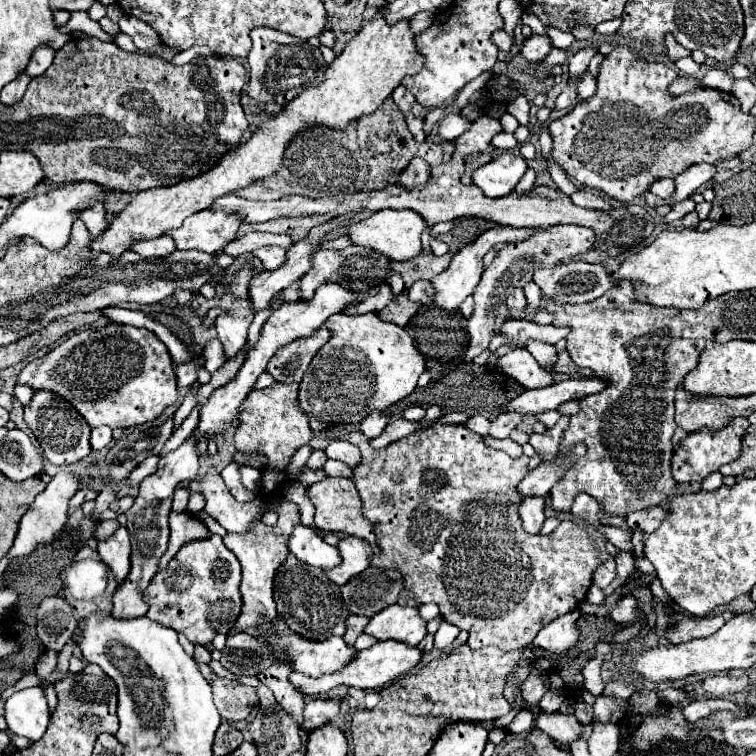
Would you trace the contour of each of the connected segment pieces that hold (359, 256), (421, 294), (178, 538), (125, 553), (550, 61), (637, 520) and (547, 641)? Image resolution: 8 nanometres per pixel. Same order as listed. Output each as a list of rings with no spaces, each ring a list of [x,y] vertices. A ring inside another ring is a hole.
[[[349,246],[343,250],[319,250],[313,256],[313,268],[301,278],[301,286],[299,286],[299,298],[307,300],[313,298],[315,290],[323,284],[341,284],[343,288],[351,290],[351,292],[367,292],[373,286],[379,286],[383,282],[387,282],[387,276],[391,272],[391,258],[387,258],[385,254],[377,252],[377,250],[369,250],[365,246]]]
[[[418,280],[407,290],[407,292],[411,301],[429,305],[429,303],[431,304],[433,294],[435,294],[435,288],[433,288],[430,281]]]
[[[171,512],[169,514],[169,528],[171,528],[169,548],[167,548],[167,552],[159,560],[159,570],[163,570],[169,564],[169,560],[179,552],[179,548],[187,540],[211,536],[209,530],[191,512]]]
[[[119,526],[119,530],[107,538],[105,542],[99,542],[97,552],[101,560],[111,568],[115,580],[119,584],[125,582],[129,570],[131,570],[131,542],[129,542],[129,532]]]
[[[555,48],[549,56],[547,56],[547,60],[543,60],[543,62],[539,62],[537,64],[537,70],[535,70],[535,78],[541,74],[541,72],[547,72],[547,70],[551,70],[553,66],[557,66],[557,64],[565,64],[565,60],[567,60],[567,50],[561,50],[561,48]]]
[[[655,506],[655,508],[645,508],[645,510],[637,510],[637,514],[635,514],[635,510],[631,510],[629,514],[627,514],[627,524],[633,528],[633,530],[643,530],[645,532],[645,536],[643,536],[643,540],[653,532],[653,530],[657,530],[659,528],[659,524],[661,524],[661,520],[665,518],[665,510],[663,508],[659,508],[659,506]]]
[[[575,608],[571,614],[565,614],[561,618],[557,618],[555,622],[547,624],[535,638],[535,642],[531,644],[531,648],[539,646],[545,648],[549,652],[567,652],[577,644],[577,628],[575,628],[575,620],[579,618],[579,608]]]

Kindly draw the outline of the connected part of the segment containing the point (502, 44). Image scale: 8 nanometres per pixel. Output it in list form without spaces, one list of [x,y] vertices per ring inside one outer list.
[[[497,30],[497,32],[491,36],[491,40],[493,40],[493,44],[495,44],[499,50],[509,52],[509,48],[511,48],[511,36],[509,36],[505,30]]]

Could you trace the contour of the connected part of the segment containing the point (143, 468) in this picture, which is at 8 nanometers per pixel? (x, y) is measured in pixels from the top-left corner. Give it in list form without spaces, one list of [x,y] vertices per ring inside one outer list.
[[[149,456],[149,458],[145,458],[145,460],[133,470],[129,484],[131,484],[131,486],[137,486],[145,476],[149,476],[149,474],[153,474],[153,472],[157,470],[157,464],[159,464],[159,456]]]

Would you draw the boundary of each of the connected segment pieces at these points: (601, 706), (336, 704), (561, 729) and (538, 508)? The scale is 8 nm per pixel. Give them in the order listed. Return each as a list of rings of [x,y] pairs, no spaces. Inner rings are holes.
[[[599,696],[597,702],[595,702],[595,706],[593,706],[593,718],[599,720],[599,722],[603,722],[603,720],[607,720],[607,716],[611,716],[613,710],[615,710],[615,700]]]
[[[317,698],[305,704],[305,728],[319,728],[325,724],[333,724],[335,718],[341,714],[341,700]]]
[[[541,712],[537,720],[537,728],[543,730],[549,738],[553,738],[559,744],[571,744],[579,740],[583,730],[583,726],[573,714],[561,714],[561,712],[553,712],[553,714]]]
[[[525,496],[519,508],[523,528],[529,534],[539,534],[543,522],[545,522],[545,498],[541,496]]]

